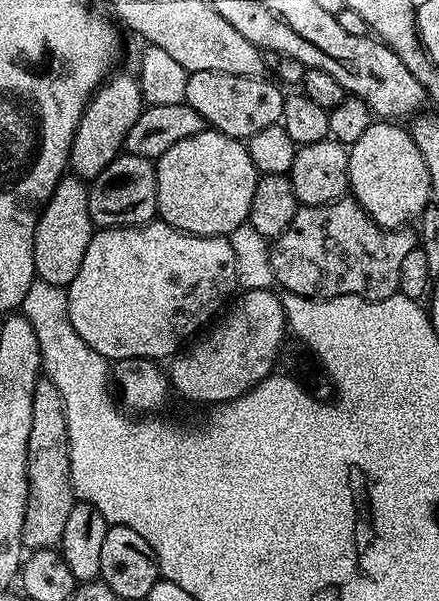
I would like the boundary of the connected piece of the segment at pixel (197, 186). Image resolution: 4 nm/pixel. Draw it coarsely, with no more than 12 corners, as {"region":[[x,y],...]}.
{"region":[[205,129],[156,165],[158,215],[231,236],[258,172],[247,146]]}

